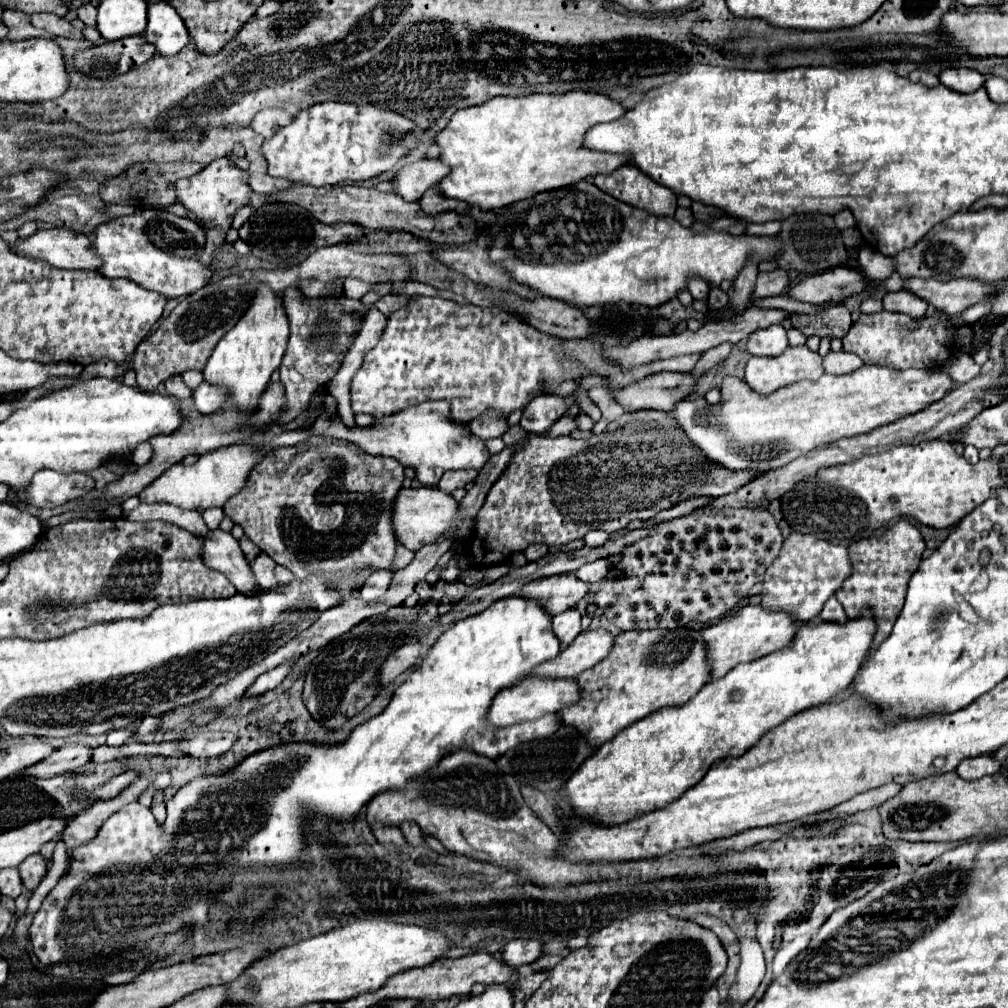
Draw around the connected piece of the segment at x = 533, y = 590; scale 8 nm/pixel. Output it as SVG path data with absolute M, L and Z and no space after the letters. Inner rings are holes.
M568 572L524 584L522 592L536 598L546 608L546 612L550 612L550 616L556 616L568 608L574 608L584 596L588 596L590 586L574 572Z

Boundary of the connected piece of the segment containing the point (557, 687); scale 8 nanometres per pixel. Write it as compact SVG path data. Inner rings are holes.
M528 676L528 678L522 678L520 682L512 684L510 688L504 688L504 692L500 690L496 694L496 698L490 704L486 722L492 724L494 728L506 728L510 724L536 720L536 718L542 718L546 714L558 714L560 708L574 704L576 700L580 700L580 688L576 688L576 682L572 678L550 680L550 678Z

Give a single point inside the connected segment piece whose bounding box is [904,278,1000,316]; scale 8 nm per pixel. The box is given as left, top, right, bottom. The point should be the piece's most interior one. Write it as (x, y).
(954, 296)

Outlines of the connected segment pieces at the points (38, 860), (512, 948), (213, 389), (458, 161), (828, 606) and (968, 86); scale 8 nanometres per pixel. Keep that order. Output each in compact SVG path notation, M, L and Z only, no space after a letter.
M32 854L28 856L20 866L18 866L18 872L20 872L20 878L22 878L22 884L28 888L28 890L36 890L38 884L42 882L42 878L46 876L46 860L40 856L40 854Z
M512 940L504 946L502 960L508 962L508 966L522 966L532 964L542 954L542 944L538 940Z
M202 382L196 390L194 390L194 408L208 416L208 414L214 414L222 402L224 402L224 396L226 396L226 388L222 388L220 384L208 384L208 382Z
M566 92L566 94L532 94L524 98L492 98L484 104L458 110L448 126L436 136L442 148L440 160L452 166L450 176L446 176L438 188L448 198L464 200L468 204L478 204L484 210L494 210L532 198L544 190L558 190L576 184L588 176L610 174L628 162L624 154L606 154L584 148L584 136L588 128L598 122L612 122L624 116L626 108L612 100L610 96L596 92Z
M834 596L828 598L828 602L824 604L824 608L820 612L820 618L824 622L848 622L848 616L846 616L844 608L840 606L840 602Z
M946 68L940 74L940 82L956 92L974 92L984 84L984 76L970 68Z

